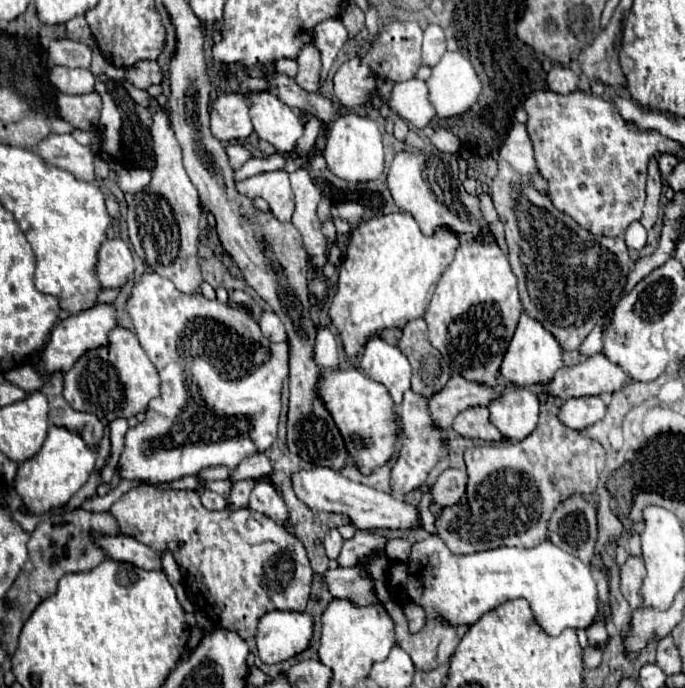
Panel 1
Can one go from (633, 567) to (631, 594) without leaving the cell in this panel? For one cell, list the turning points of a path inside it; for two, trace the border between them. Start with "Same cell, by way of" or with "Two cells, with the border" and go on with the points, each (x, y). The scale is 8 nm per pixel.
Same cell, by way of (632, 581)

